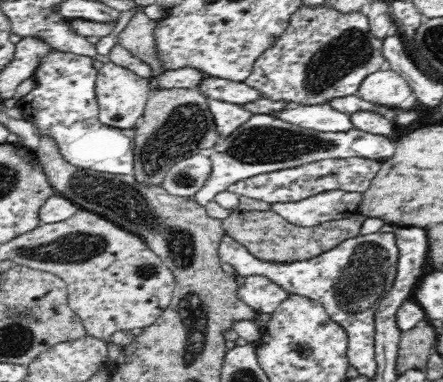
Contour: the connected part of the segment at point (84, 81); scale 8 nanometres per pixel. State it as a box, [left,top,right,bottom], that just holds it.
[16,50,134,174]

